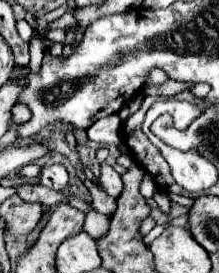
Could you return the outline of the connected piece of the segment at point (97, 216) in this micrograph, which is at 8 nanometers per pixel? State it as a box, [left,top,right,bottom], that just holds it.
[84,211,110,241]

